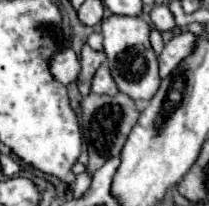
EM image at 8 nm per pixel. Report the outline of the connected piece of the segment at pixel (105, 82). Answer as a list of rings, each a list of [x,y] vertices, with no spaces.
[[[102,65],[96,75],[94,75],[94,81],[92,81],[92,91],[98,93],[98,95],[116,95],[118,93],[118,87],[116,83],[112,81],[112,75],[108,71],[108,65]]]

